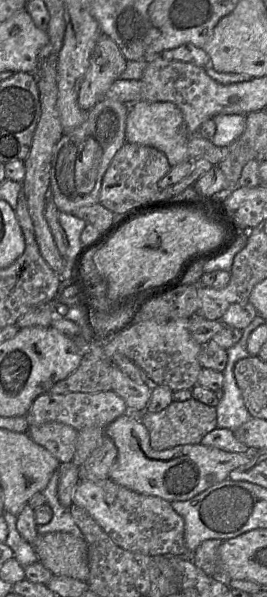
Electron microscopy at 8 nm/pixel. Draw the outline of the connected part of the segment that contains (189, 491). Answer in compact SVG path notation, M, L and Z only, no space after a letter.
M126 414L107 425L104 433L113 440L118 450L117 460L110 469L109 478L132 491L156 496L169 502L193 498L227 479L232 470L251 459L251 453L228 452L201 443L156 451L150 445L150 435L144 424Z

